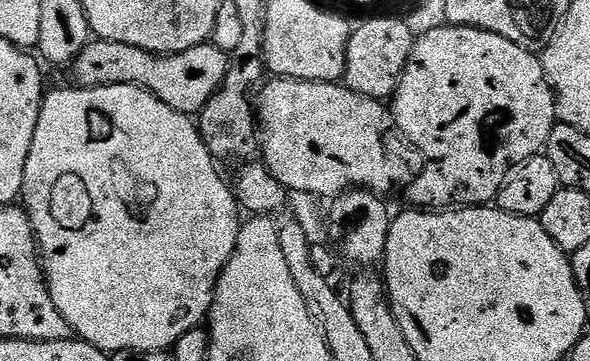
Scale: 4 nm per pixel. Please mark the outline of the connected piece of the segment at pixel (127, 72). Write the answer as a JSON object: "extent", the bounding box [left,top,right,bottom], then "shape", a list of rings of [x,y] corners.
{"extent":[70,42,231,116],"shape":[[[89,42],[88,46],[70,64],[70,72],[77,87],[109,87],[119,83],[134,83],[148,90],[176,112],[187,116],[199,114],[224,83],[231,63],[229,54],[213,43],[195,46],[181,55],[155,55],[152,51],[138,49],[134,45]]]}

